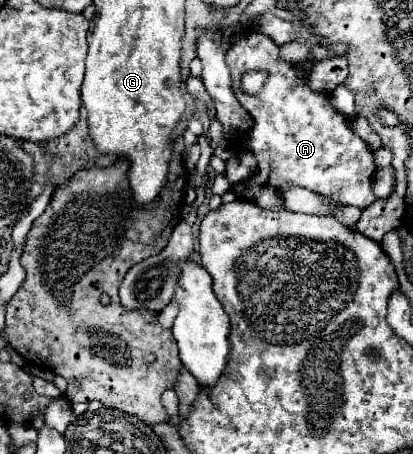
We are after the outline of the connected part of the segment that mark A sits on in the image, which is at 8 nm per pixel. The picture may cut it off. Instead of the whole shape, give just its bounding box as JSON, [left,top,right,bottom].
[226,29,376,211]

